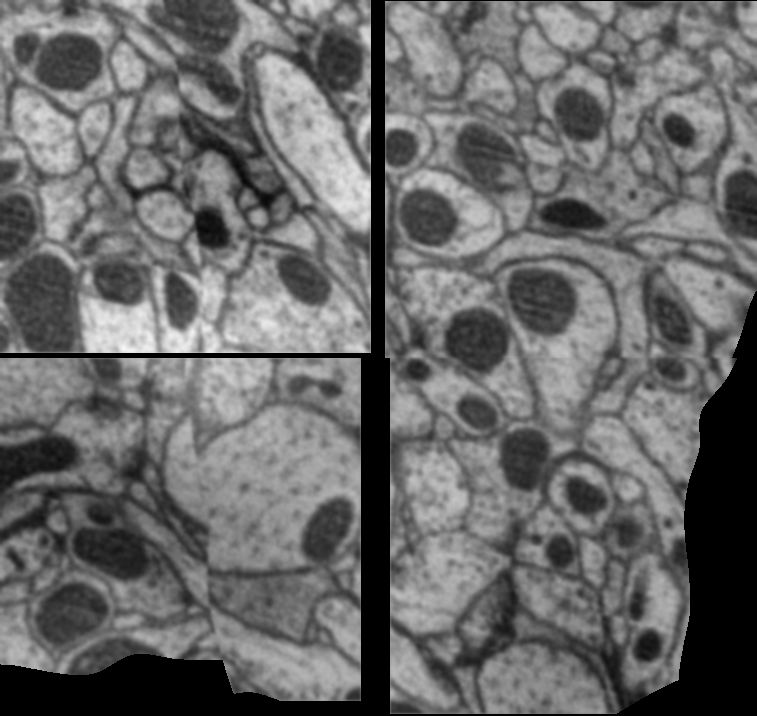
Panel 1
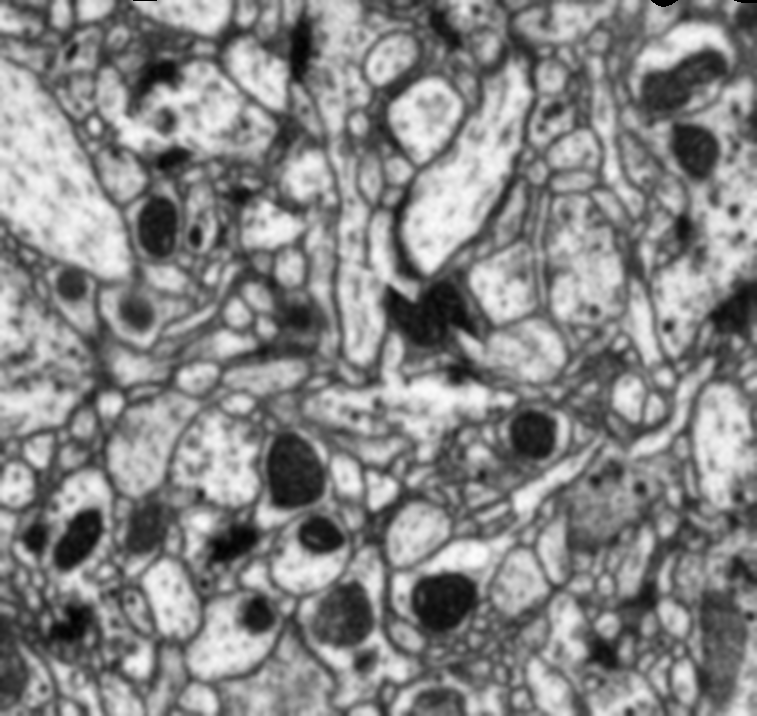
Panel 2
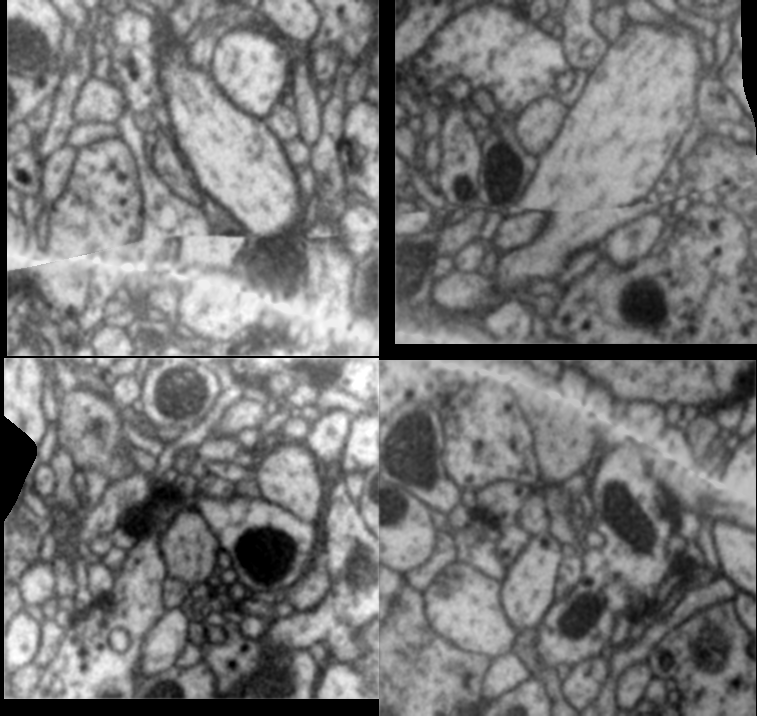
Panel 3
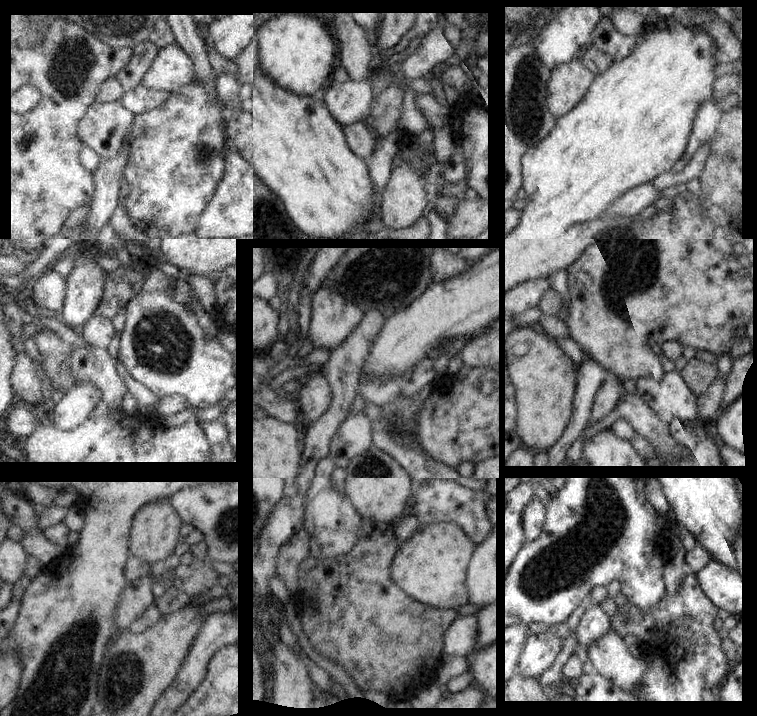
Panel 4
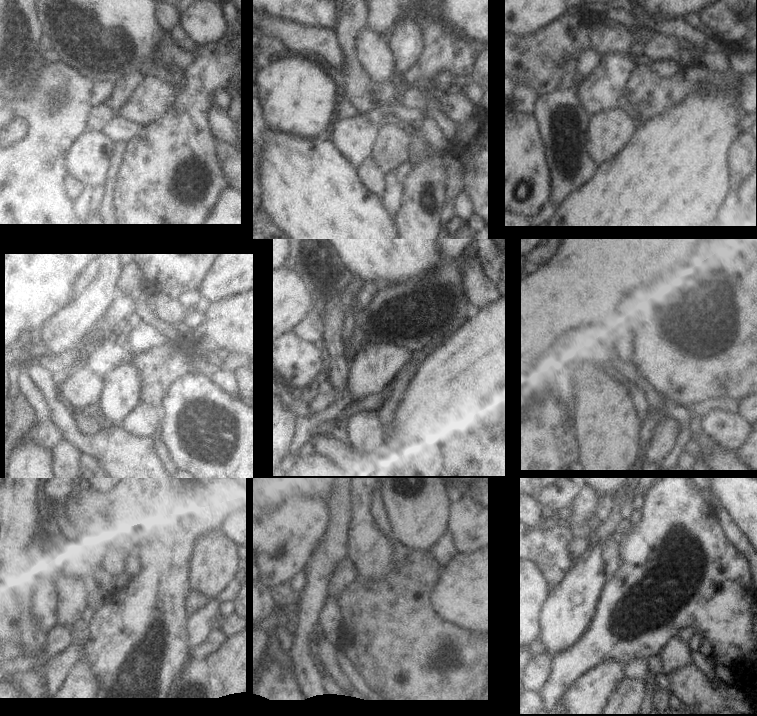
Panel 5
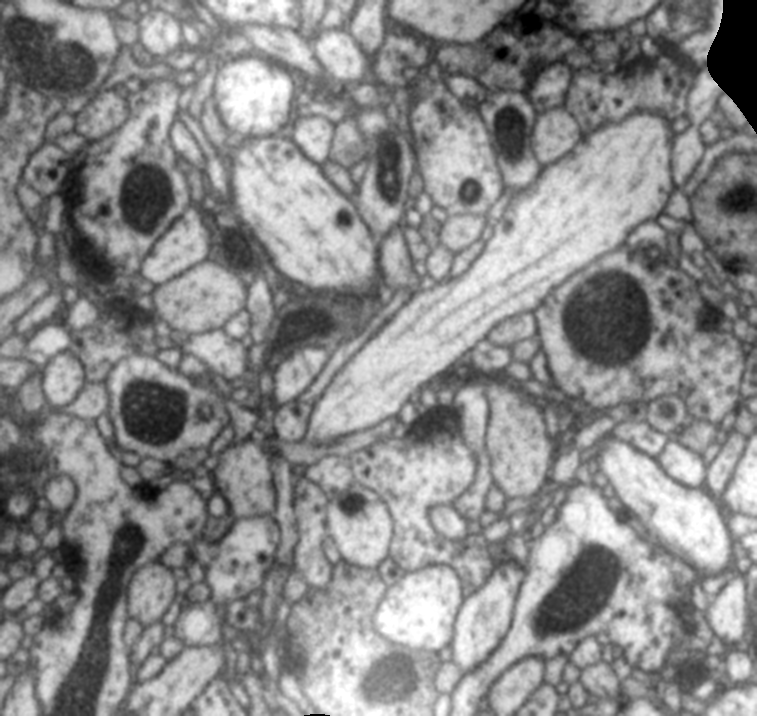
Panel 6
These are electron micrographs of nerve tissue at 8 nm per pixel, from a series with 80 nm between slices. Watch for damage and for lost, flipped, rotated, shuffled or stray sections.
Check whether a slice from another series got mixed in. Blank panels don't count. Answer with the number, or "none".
1

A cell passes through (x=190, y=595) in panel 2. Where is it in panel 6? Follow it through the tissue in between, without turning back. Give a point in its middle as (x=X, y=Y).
(x=483, y=623)

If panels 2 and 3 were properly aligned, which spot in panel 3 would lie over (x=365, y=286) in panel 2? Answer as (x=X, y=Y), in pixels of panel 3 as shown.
(x=327, y=250)

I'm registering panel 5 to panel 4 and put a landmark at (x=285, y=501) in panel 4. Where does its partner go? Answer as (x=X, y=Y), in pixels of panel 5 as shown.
(x=325, y=534)

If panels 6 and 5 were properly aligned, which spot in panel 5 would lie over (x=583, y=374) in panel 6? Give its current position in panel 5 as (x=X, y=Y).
(x=674, y=365)

